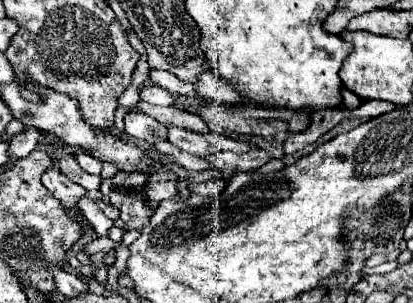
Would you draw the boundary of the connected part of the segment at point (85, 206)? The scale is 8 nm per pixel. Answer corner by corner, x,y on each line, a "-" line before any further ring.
82,196
78,202
80,202
78,206
80,206
82,214
84,214
84,216
88,218
88,222
94,226
96,234
98,234
98,236
102,236
102,238
106,238
106,236
108,236
108,230
112,228
112,220
110,220
110,218
106,218
106,216
102,214
102,210
98,208
98,204
96,204
94,200
90,200
90,198

